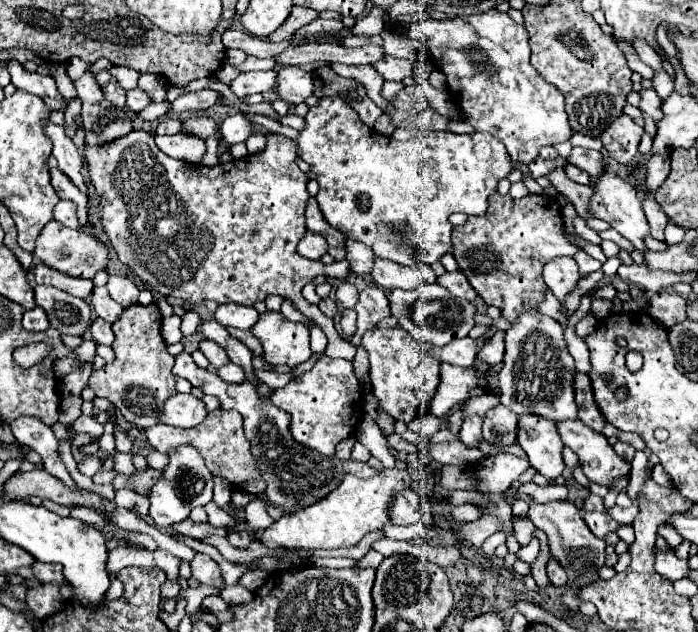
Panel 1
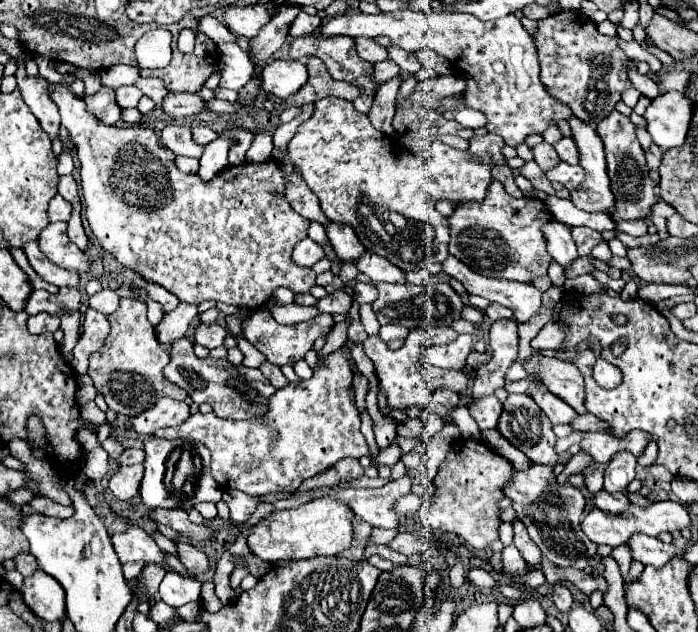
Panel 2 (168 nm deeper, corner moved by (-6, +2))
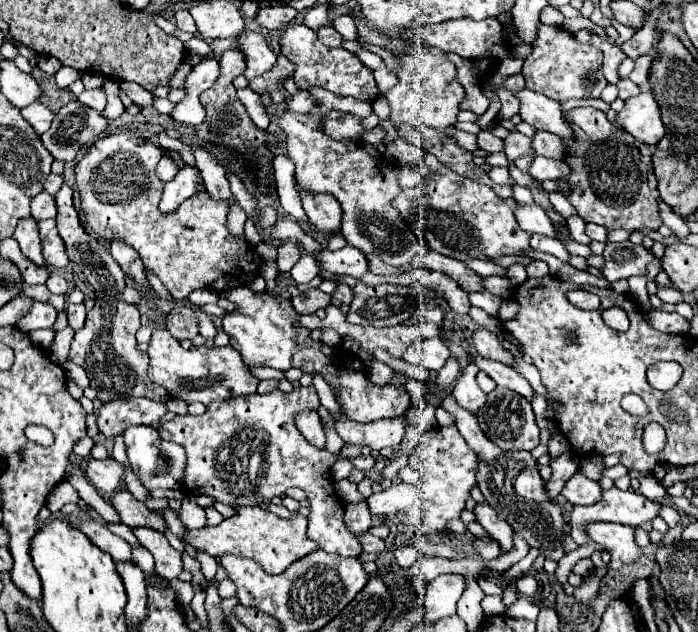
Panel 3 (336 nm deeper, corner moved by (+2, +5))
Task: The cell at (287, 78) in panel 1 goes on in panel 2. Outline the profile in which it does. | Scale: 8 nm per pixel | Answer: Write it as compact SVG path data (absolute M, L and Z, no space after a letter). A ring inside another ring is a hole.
M272 60L262 70L262 88L278 98L294 96L306 82L306 64L296 60Z

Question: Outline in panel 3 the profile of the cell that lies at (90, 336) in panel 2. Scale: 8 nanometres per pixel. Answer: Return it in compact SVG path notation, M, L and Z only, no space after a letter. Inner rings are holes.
M68 303L68 305L66 305L66 315L68 315L68 325L70 325L74 331L78 331L80 327L84 327L84 321L86 321L86 309L84 309L82 303L80 303L80 305Z

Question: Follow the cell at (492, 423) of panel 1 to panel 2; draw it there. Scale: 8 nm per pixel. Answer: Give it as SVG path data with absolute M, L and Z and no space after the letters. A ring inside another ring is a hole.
M484 396L484 400L472 400L468 402L470 414L474 416L474 420L478 422L478 426L482 430L486 428L498 428L498 420L502 414L502 404L496 396Z

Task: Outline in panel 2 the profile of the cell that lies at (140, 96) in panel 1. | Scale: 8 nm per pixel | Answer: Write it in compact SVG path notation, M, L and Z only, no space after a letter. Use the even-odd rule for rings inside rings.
M120 86L116 88L116 102L120 104L120 108L136 108L138 100L142 98L142 90L136 86Z

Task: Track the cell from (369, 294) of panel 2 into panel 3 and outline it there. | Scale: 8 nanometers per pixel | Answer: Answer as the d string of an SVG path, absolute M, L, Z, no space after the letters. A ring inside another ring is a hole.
M338 283L336 291L332 293L332 297L340 303L350 303L352 301L352 289L346 285L346 283Z

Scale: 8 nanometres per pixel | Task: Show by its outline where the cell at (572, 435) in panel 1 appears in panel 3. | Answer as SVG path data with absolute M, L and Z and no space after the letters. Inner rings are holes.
M472 355L470 361L472 361L480 371L484 371L488 377L492 377L492 379L496 381L496 385L508 387L508 389L520 393L522 397L532 399L532 393L534 393L532 387L530 387L528 381L526 381L522 375L518 375L512 367L508 367L508 365L500 363L500 361L492 361L492 359L480 357L480 355Z

